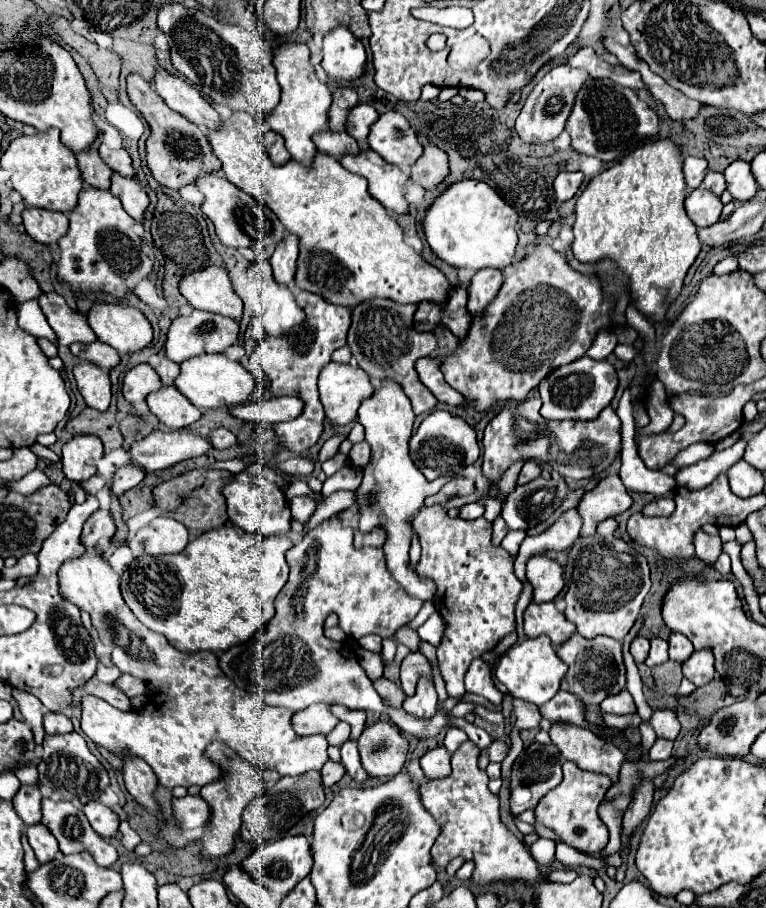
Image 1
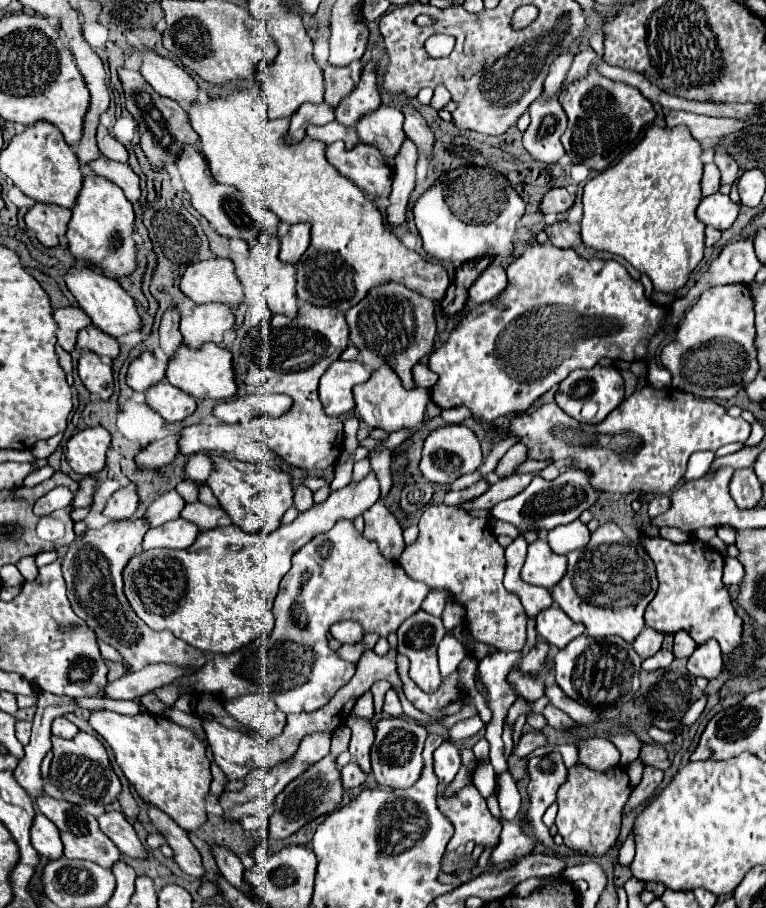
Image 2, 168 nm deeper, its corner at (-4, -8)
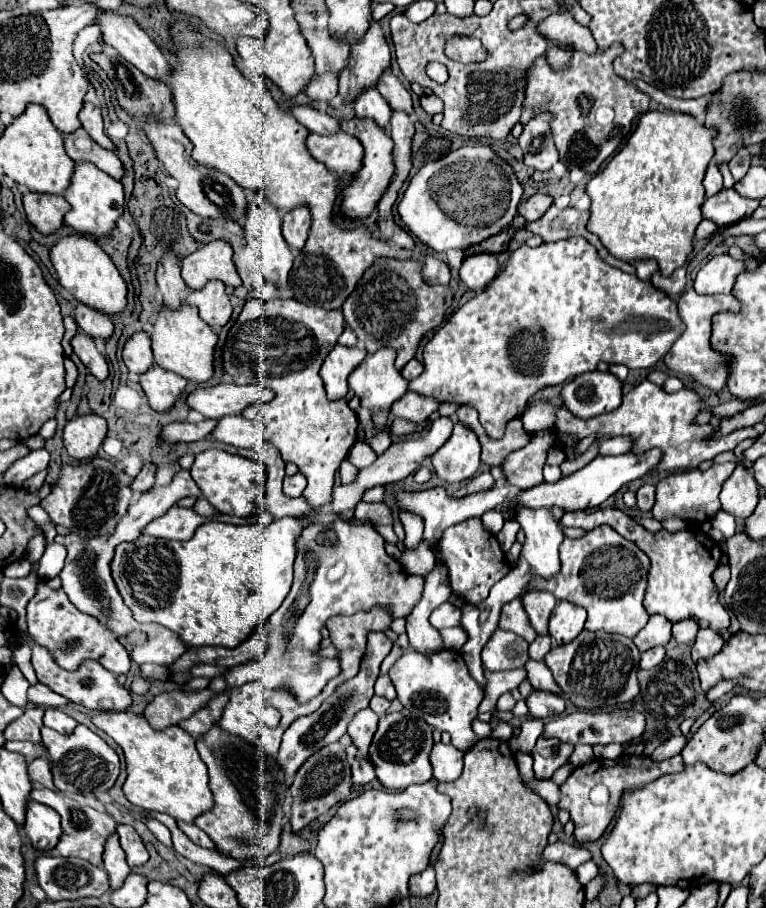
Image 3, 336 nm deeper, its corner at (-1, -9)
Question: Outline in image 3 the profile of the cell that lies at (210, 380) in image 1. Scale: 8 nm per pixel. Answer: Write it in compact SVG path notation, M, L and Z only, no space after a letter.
M181 305L177 311L161 309L155 325L153 325L153 353L155 363L165 371L177 373L179 377L193 381L193 383L207 383L213 377L213 359L215 359L215 345L217 335L209 329L209 325L197 315L195 307Z

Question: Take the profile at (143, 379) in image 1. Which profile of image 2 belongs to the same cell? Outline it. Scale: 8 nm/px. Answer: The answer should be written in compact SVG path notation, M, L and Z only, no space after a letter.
M142 352L130 362L128 368L128 386L136 392L144 392L152 384L164 380L166 360L156 358L152 352Z

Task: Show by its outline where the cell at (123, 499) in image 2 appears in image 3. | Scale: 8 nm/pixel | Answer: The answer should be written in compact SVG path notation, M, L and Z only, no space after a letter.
M143 465L143 469L139 471L139 475L133 479L131 489L135 493L145 493L145 491L151 489L153 481L155 481L155 465Z

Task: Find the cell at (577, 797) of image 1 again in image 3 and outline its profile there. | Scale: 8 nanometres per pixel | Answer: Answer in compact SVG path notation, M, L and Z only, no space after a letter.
M675 755L671 759L665 761L651 761L647 757L627 757L621 763L617 761L603 761L603 759L593 759L587 765L577 767L569 779L561 785L561 799L557 803L559 809L569 811L571 821L575 823L575 841L577 845L585 845L585 843L593 843L597 841L605 829L609 827L609 823L613 821L617 809L619 809L619 801L623 797L623 793L627 789L639 789L645 787L647 783L659 779L661 775L667 773L679 773L683 771L683 759L681 755Z

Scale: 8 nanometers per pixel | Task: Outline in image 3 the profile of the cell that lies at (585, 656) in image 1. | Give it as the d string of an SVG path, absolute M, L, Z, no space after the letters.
M583 629L577 639L567 645L555 645L547 655L545 663L551 669L557 685L579 709L607 709L621 703L629 703L637 697L637 667L639 667L639 649L629 637L611 635L605 631L587 631Z

